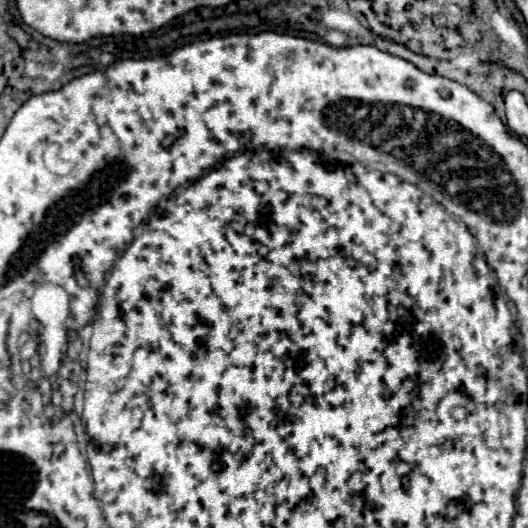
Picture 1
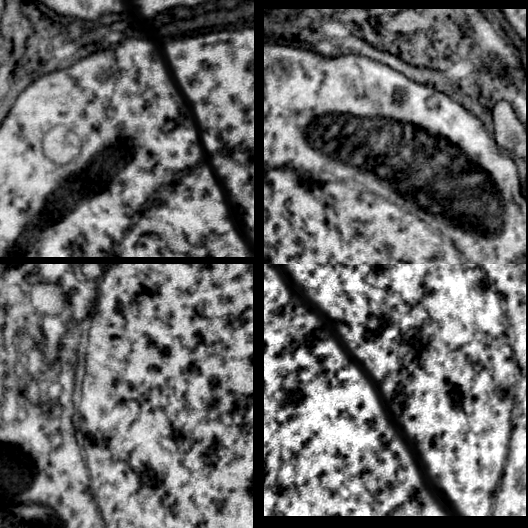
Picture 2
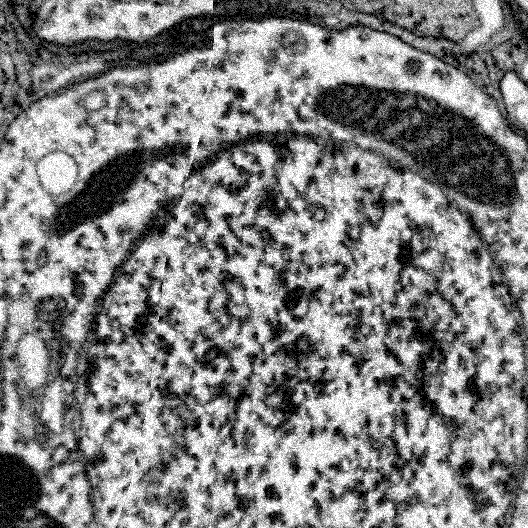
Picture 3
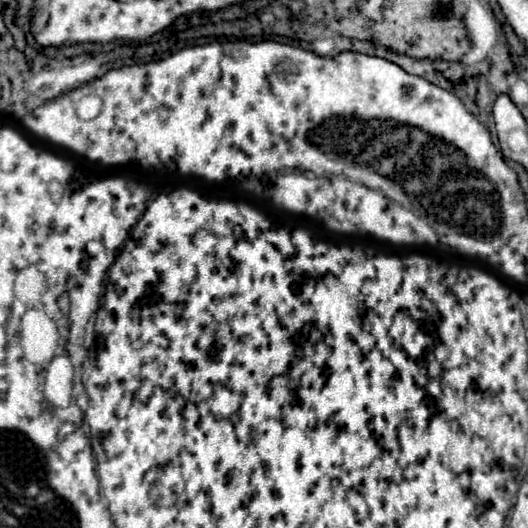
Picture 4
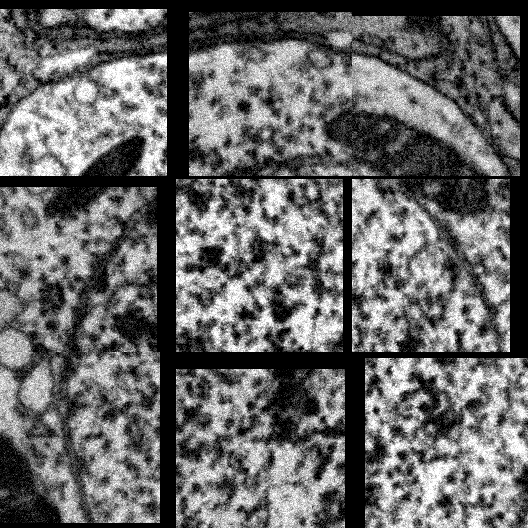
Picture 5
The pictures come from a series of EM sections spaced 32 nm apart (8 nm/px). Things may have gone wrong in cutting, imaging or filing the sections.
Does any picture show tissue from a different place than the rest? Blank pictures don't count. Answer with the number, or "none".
none

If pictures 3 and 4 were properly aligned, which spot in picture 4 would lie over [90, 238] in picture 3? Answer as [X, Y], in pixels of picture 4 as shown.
[100, 202]

